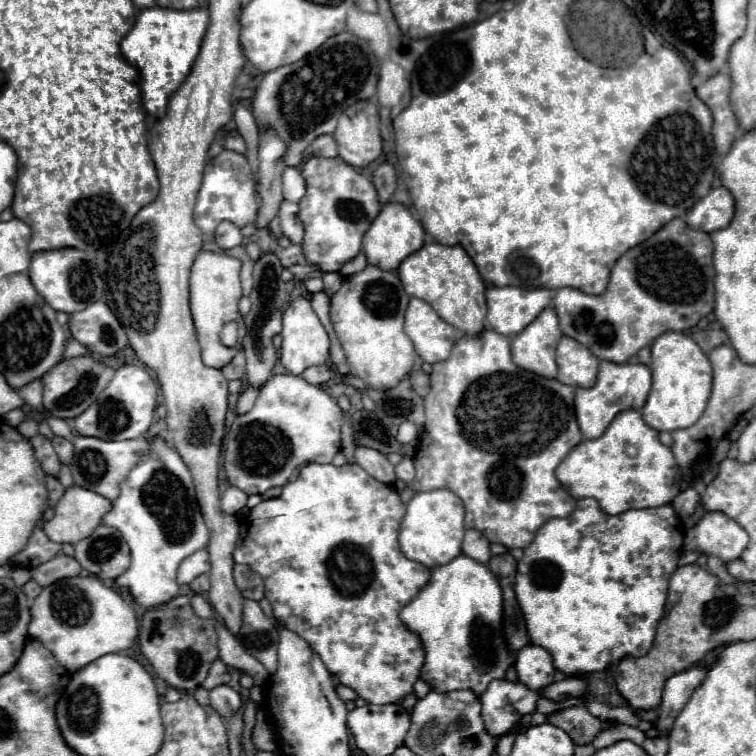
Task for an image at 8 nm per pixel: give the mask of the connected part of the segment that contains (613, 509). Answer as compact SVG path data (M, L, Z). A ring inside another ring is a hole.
M634 409L618 413L602 437L576 445L556 469L558 481L572 497L592 497L608 515L672 503L680 493L676 473L672 451L660 443L658 431L648 427L642 413Z

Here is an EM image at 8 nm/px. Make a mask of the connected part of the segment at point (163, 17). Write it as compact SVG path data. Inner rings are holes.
M162 7L142 9L132 31L122 39L120 51L122 57L140 71L142 77L142 103L154 119L162 119L168 109L168 101L172 93L184 83L188 77L208 29L208 11L192 9L192 11L172 11Z

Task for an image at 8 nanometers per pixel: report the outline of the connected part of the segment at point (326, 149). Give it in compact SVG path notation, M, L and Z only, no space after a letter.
M324 135L324 137L318 137L314 143L312 143L312 153L316 157L336 157L338 151L336 151L336 141L332 135Z

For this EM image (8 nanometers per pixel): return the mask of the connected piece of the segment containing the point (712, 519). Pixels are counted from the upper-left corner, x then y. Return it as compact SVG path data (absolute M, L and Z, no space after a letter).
M704 513L704 517L684 535L686 551L716 555L724 565L738 559L746 545L748 533L724 513Z

